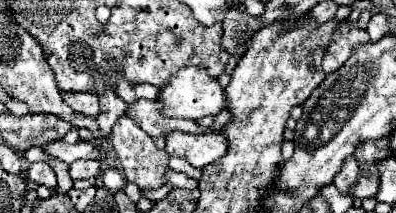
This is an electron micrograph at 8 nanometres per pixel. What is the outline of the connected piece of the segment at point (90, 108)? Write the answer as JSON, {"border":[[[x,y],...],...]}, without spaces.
{"border":[[[61,92],[63,100],[77,112],[83,112],[85,116],[93,116],[97,118],[101,114],[101,104],[99,104],[99,98],[97,94],[89,94],[89,92],[81,92],[81,94],[67,94],[67,92]]]}

